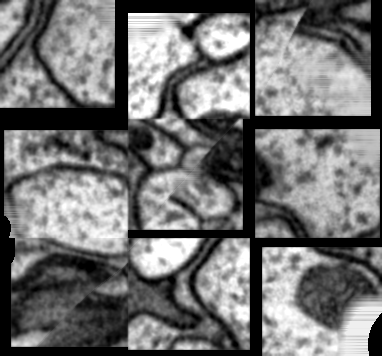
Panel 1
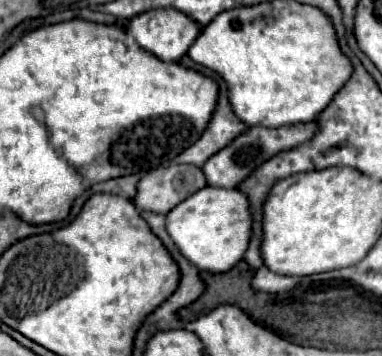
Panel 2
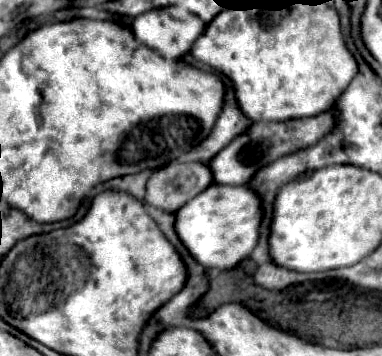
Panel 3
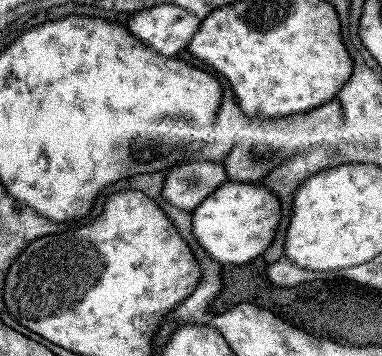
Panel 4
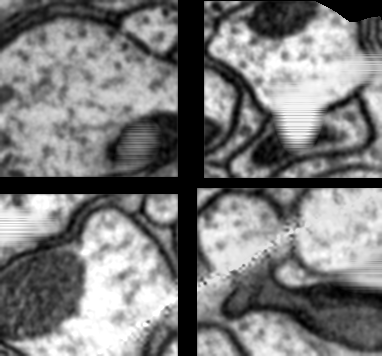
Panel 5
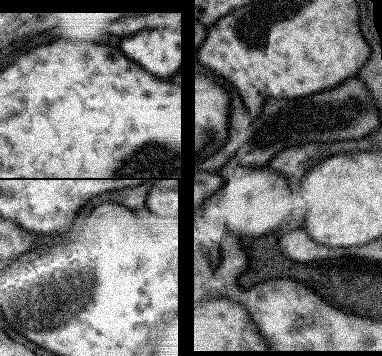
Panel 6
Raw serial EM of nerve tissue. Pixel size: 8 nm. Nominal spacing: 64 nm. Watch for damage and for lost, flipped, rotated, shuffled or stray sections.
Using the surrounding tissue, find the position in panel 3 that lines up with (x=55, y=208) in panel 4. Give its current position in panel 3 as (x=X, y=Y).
(x=47, y=208)

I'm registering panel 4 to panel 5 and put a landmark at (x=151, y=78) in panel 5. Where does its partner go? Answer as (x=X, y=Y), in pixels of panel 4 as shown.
(x=162, y=76)

